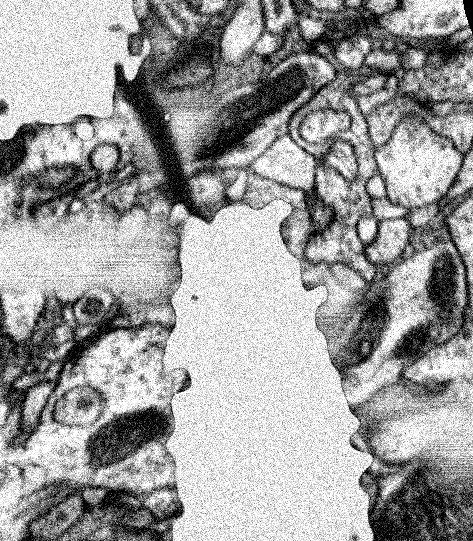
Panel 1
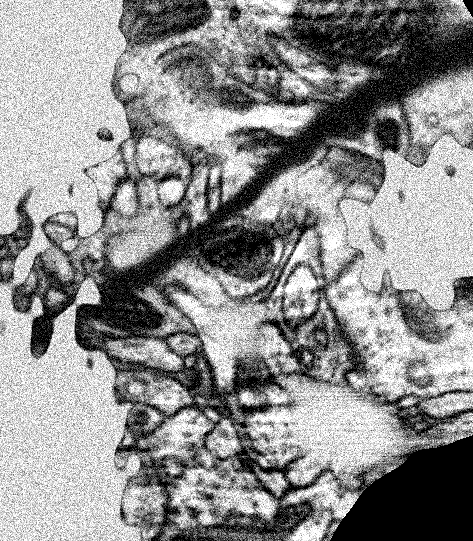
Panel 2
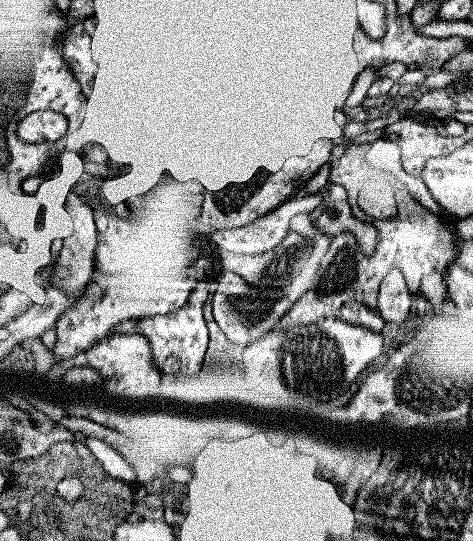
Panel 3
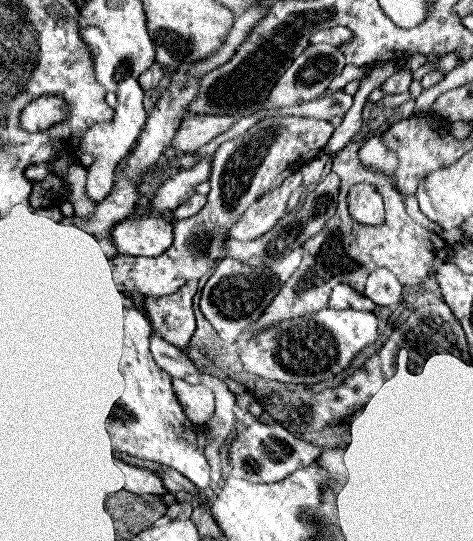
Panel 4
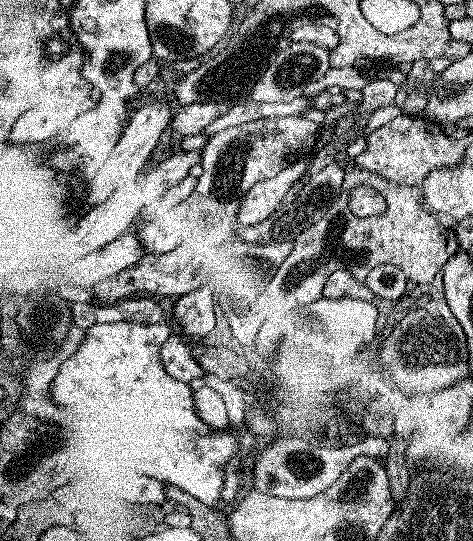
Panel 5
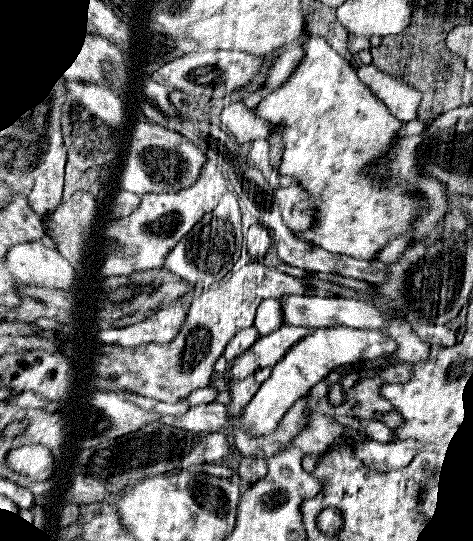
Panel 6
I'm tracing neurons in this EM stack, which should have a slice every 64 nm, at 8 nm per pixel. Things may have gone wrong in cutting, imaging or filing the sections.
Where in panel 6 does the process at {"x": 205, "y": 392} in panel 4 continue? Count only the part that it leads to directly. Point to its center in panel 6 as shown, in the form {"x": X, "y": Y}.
{"x": 276, "y": 144}

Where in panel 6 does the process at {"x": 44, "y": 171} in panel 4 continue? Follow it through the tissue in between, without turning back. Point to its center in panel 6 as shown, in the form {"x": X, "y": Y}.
{"x": 393, "y": 420}

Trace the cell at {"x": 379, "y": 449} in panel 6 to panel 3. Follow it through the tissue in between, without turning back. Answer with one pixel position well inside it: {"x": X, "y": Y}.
{"x": 30, "y": 129}

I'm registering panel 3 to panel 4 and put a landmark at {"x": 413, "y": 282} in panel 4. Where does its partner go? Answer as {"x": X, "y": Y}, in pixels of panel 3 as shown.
{"x": 426, "y": 294}

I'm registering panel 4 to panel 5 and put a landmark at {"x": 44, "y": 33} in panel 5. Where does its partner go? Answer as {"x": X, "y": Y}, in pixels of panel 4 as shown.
{"x": 65, "y": 34}

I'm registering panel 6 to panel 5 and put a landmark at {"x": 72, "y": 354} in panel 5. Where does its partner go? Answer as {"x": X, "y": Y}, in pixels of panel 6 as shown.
{"x": 410, "y": 240}

